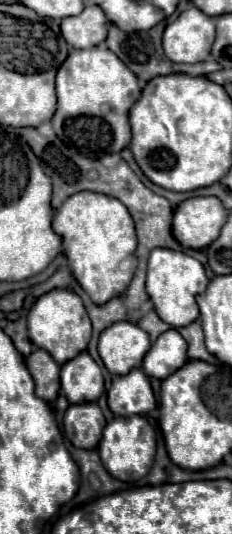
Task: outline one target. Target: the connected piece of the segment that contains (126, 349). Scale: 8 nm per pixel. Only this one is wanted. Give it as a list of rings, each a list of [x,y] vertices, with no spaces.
[[[118,322],[102,332],[98,342],[100,358],[110,374],[126,374],[134,366],[142,366],[144,354],[150,350],[148,334],[132,324],[132,322]]]

